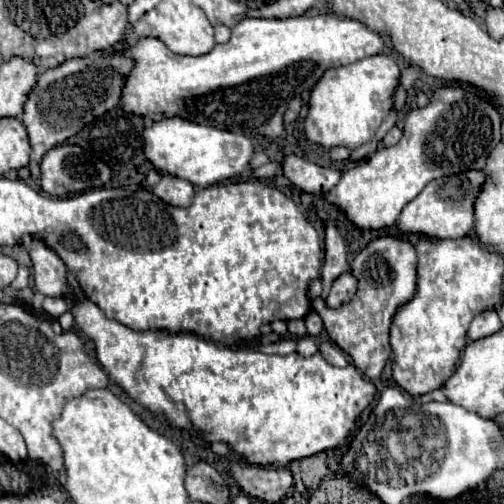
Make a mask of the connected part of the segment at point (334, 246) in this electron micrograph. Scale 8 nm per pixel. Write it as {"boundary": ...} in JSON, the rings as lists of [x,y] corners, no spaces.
{"boundary":[[[327,224],[326,239],[324,239],[324,247],[326,247],[326,255],[324,255],[324,267],[322,267],[322,283],[324,283],[324,291],[322,297],[328,295],[334,279],[338,275],[342,275],[344,271],[350,269],[350,263],[346,259],[346,247],[344,247],[344,239],[338,233],[336,225]]]}

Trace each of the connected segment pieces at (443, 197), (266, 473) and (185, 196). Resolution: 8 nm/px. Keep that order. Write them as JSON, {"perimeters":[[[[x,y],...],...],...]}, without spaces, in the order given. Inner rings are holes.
{"perimeters":[[[[466,171],[430,181],[424,191],[412,199],[398,217],[398,229],[402,233],[422,233],[436,239],[462,239],[468,237],[474,227],[474,203],[486,181],[484,171]]],[[[228,463],[230,477],[250,495],[264,503],[278,503],[292,483],[288,469],[276,469],[270,465]]],[[[162,175],[160,183],[154,187],[154,193],[168,205],[188,207],[194,197],[194,185],[174,175]]]]}

